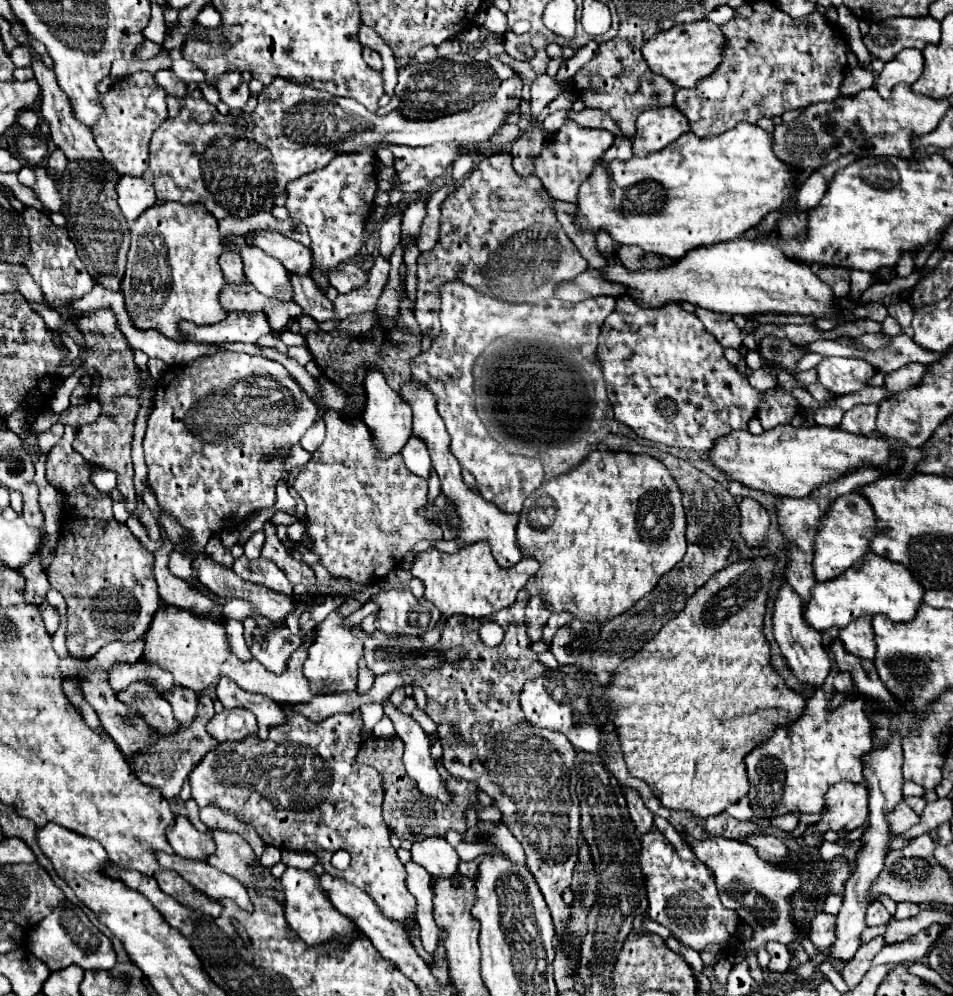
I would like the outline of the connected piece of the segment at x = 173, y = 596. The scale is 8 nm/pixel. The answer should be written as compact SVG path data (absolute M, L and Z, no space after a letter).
M159 520L157 525L161 532L161 538L164 545L155 552L154 576L160 590L160 596L164 598L166 604L172 604L176 608L196 608L198 612L208 612L212 602L210 598L202 596L198 590L194 590L192 586L188 586L184 580L176 578L170 570L168 570L168 560L170 560L170 552L174 549L174 545L167 537L163 526Z

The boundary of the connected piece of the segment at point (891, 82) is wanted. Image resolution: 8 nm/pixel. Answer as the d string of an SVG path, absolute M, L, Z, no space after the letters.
M904 50L894 56L894 60L886 62L884 70L880 72L880 78L876 82L876 90L880 96L890 96L892 88L900 82L914 84L922 76L924 68L924 56L920 50Z

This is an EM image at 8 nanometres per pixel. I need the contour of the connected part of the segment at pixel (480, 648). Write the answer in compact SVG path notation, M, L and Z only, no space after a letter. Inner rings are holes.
M524 590L520 592L516 604L490 616L490 620L502 624L504 628L504 640L494 648L484 646L478 638L482 620L446 620L440 642L430 652L444 656L450 648L462 646L464 652L456 664L444 662L432 670L414 666L398 672L386 672L376 676L374 686L362 697L355 691L330 694L312 698L304 704L292 704L292 708L312 722L322 722L336 713L351 714L361 705L381 703L390 698L394 688L414 682L422 686L428 700L426 714L436 722L438 738L444 748L444 768L454 778L476 782L480 790L496 800L502 812L502 822L524 846L526 866L534 874L552 912L556 942L564 942L568 940L570 906L562 900L562 894L570 888L574 864L578 862L580 836L580 802L576 796L578 772L574 766L576 750L568 744L564 734L532 728L518 706L524 680L534 680L540 672L546 672L546 668L538 664L536 652L532 652L526 636L524 608L528 598L528 592ZM448 726L456 726L460 734L460 742L452 746L452 752L448 752Z

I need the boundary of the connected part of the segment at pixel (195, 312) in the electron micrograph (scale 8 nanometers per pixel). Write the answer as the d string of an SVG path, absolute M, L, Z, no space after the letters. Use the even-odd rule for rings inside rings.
M156 204L140 216L132 226L132 246L128 252L128 264L136 268L136 284L128 288L128 276L122 280L122 292L126 310L132 324L138 330L156 330L162 336L184 342L180 322L188 320L196 326L216 324L226 318L226 310L220 304L224 290L224 276L218 266L222 254L222 238L214 216L208 216L200 204L188 208L184 204ZM160 296L160 308L152 308L148 300Z

